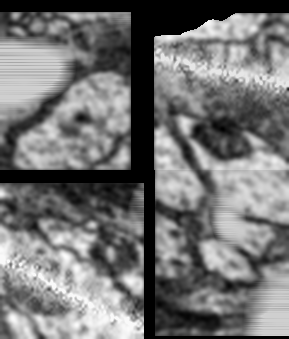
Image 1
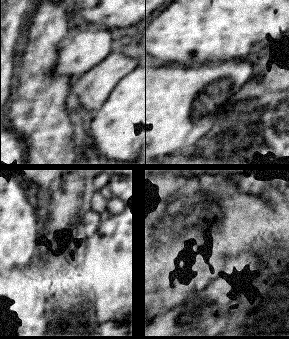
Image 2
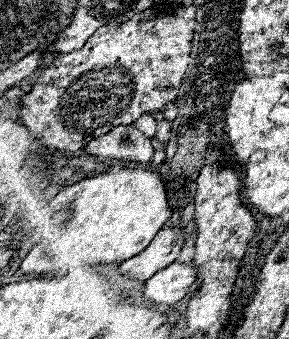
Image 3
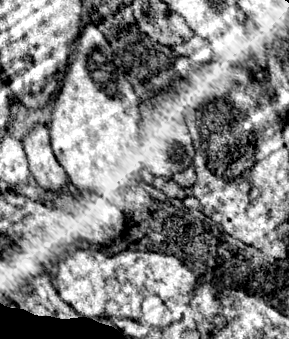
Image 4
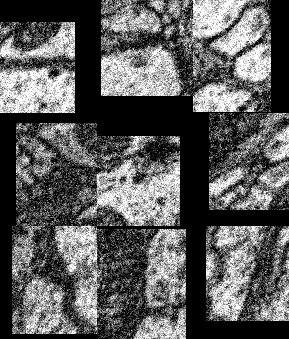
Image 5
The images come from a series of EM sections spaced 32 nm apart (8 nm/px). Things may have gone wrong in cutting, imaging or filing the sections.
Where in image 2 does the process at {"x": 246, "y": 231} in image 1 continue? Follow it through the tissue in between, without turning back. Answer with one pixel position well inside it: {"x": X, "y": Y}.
{"x": 92, "y": 87}

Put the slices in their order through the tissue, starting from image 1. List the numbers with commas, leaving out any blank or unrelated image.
1, 2, 5, 3, 4

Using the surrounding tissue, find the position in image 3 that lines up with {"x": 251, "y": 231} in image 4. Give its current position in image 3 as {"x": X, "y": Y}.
{"x": 176, "y": 46}

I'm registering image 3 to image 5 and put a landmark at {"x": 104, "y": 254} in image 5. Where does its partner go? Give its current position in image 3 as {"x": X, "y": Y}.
{"x": 203, "y": 17}

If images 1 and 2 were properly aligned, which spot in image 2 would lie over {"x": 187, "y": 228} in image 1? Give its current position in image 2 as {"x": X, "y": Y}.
{"x": 122, "y": 31}

